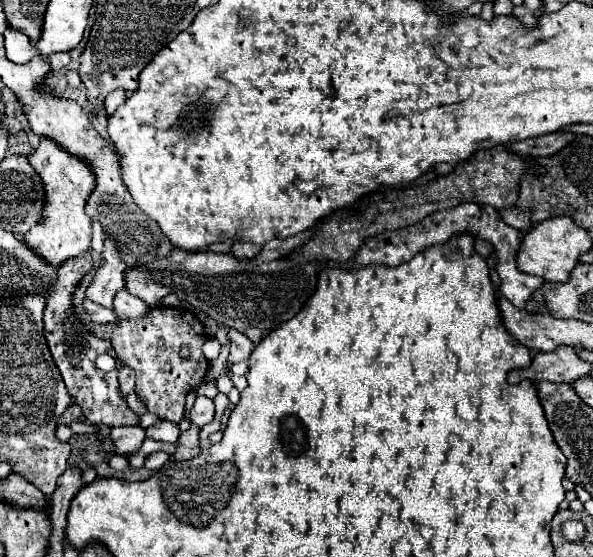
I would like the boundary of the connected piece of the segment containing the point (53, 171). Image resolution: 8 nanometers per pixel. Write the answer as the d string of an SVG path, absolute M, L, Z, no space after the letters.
M40 139L38 149L28 159L44 183L44 209L40 221L28 233L24 233L22 241L38 257L52 265L60 265L68 257L82 255L90 247L92 225L84 215L84 203L94 189L94 173L84 161L62 151L54 141L48 139Z

